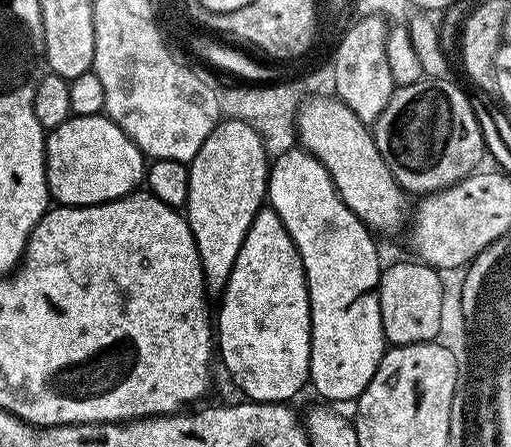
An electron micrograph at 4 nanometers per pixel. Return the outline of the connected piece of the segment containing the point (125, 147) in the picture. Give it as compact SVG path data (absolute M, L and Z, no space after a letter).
M104 113L92 114L91 116L71 116L63 124L59 124L54 130L48 131L45 140L45 180L49 185L50 199L59 206L94 206L100 202L114 202L117 198L123 198L126 194L134 193L138 189L137 181L142 181L147 170L147 158L142 154L132 140L113 123Z

